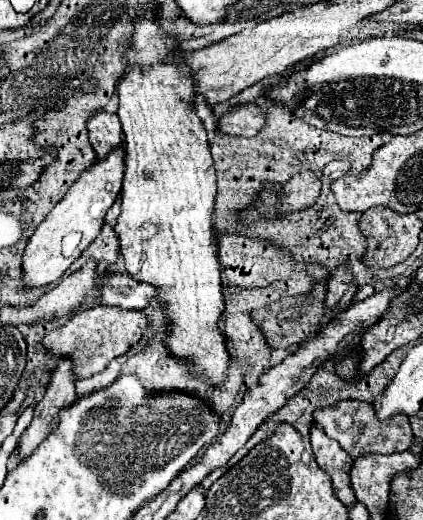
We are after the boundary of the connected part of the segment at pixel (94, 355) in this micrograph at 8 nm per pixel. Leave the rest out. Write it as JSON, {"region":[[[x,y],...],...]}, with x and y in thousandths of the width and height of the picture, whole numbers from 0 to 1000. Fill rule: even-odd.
{"region":[[[227,588],[203,600],[175,604],[156,623],[128,631],[109,650],[104,665],[118,677],[118,692],[109,712],[128,712],[128,685],[165,681],[175,688],[175,719],[180,727],[208,727],[241,715],[255,696],[274,685],[303,677],[317,662],[331,658],[340,638],[350,635],[350,608],[336,596],[293,596],[279,588]]]}

